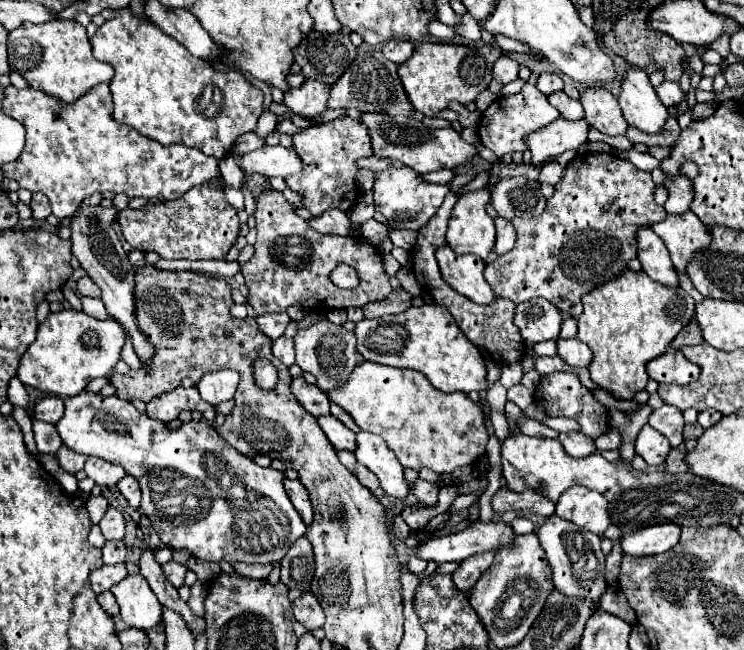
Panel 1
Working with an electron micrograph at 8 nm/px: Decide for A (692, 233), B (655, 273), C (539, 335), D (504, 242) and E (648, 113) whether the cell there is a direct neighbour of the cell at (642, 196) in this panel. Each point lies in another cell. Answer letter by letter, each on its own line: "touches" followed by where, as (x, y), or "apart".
A: touches (658, 220)
B: touches (636, 239)
C: touches (545, 299)
D: touches (514, 239)
E: apart

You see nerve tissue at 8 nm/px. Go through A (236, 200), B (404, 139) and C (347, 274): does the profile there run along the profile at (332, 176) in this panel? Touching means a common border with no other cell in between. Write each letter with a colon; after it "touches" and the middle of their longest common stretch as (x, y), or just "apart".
A: apart
B: touches (370, 134)
C: apart

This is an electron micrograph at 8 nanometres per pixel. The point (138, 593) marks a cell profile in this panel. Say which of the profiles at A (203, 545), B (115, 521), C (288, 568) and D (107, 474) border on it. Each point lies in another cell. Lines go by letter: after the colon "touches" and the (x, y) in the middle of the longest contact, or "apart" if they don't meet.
A: apart
B: apart
C: apart
D: apart

